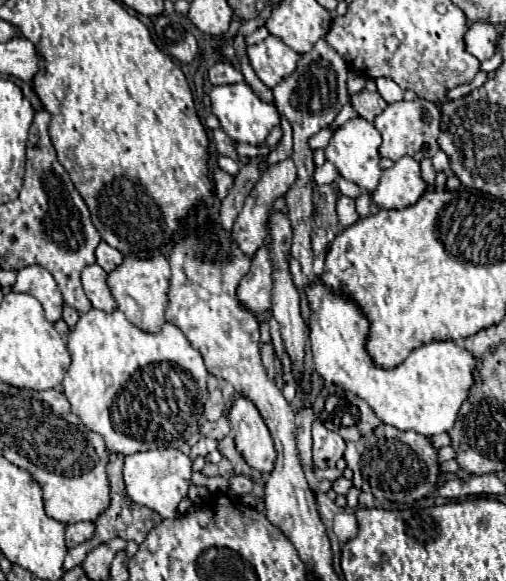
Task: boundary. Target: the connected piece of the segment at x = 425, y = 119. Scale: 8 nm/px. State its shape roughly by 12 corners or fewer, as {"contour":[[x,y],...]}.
{"contour":[[398,101],[374,119],[380,155],[422,161],[438,151],[440,109]]}

